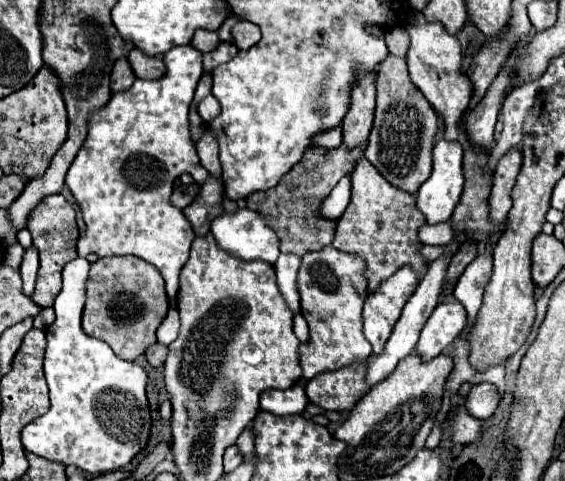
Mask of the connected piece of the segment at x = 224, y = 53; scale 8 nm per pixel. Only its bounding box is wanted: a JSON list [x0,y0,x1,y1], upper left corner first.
[203,16,240,74]

